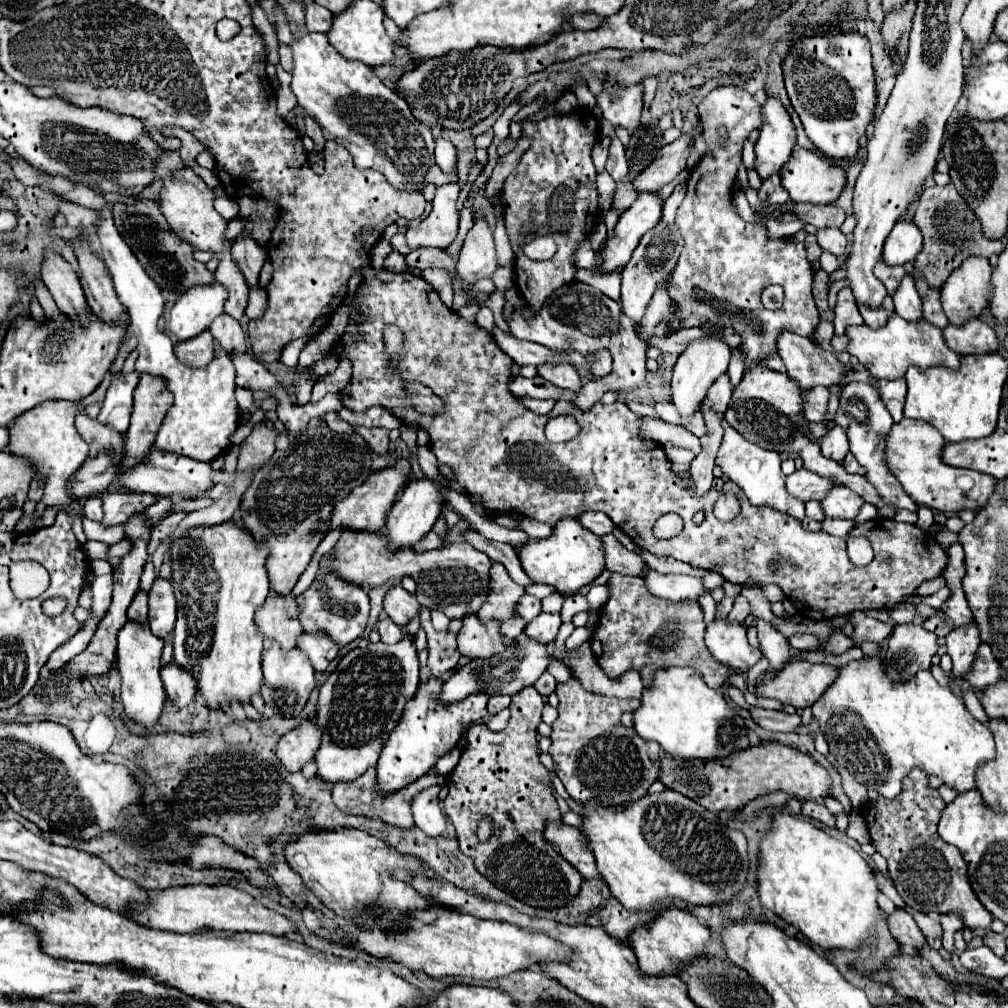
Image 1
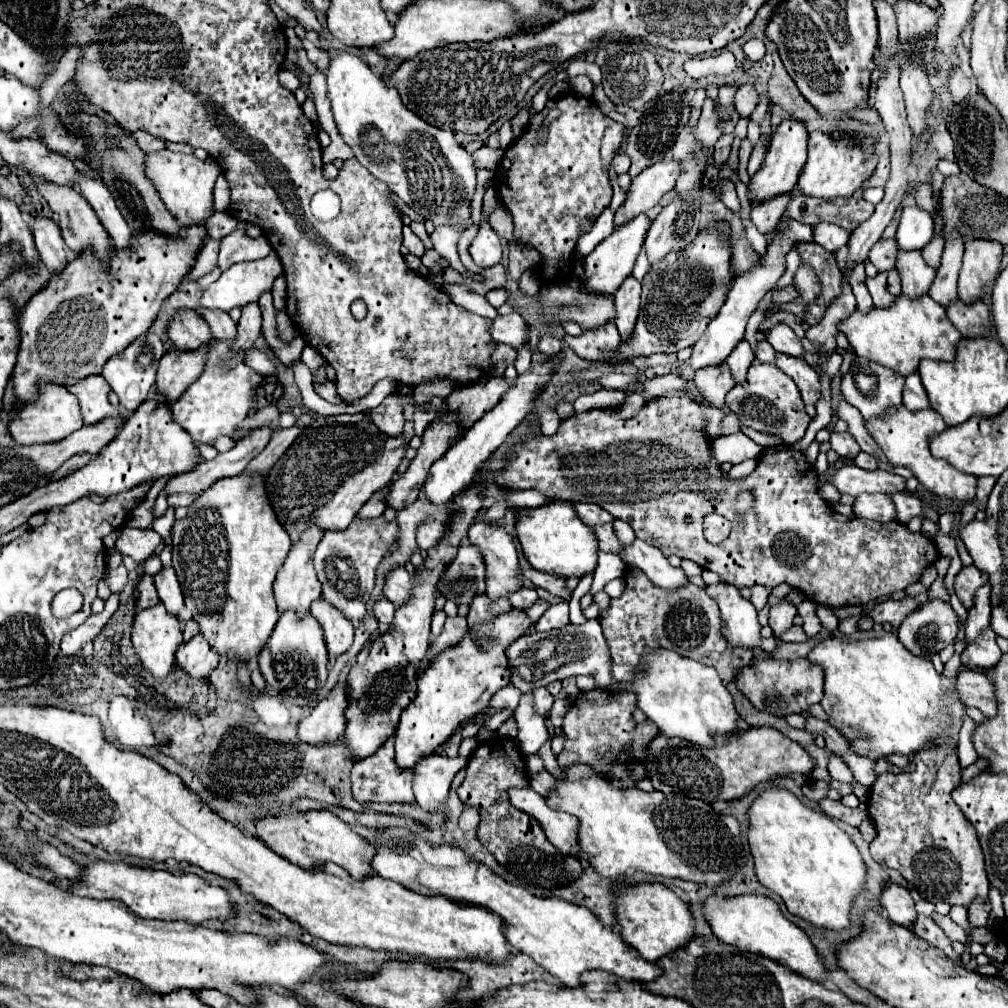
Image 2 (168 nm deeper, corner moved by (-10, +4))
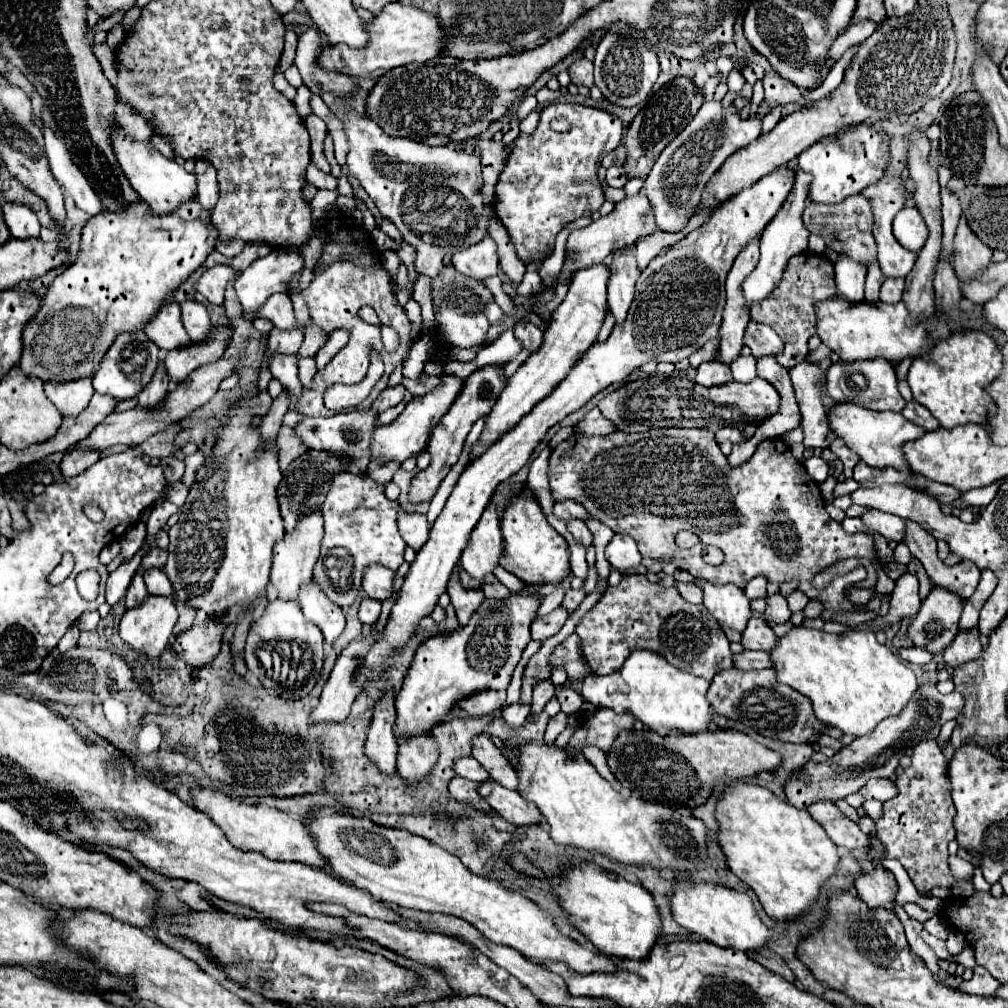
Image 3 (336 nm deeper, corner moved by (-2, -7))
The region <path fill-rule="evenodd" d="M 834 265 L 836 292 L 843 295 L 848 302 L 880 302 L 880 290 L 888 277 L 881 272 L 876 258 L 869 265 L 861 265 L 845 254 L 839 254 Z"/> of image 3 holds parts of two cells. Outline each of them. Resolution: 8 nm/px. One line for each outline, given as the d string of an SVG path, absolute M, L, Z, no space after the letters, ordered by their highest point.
M839 254L838 257L834 265L836 292L843 295L848 302L863 302L868 265L861 265L845 254Z
M876 258L868 265L864 283L864 300L868 303L880 302L880 290L888 277L881 272L879 260Z

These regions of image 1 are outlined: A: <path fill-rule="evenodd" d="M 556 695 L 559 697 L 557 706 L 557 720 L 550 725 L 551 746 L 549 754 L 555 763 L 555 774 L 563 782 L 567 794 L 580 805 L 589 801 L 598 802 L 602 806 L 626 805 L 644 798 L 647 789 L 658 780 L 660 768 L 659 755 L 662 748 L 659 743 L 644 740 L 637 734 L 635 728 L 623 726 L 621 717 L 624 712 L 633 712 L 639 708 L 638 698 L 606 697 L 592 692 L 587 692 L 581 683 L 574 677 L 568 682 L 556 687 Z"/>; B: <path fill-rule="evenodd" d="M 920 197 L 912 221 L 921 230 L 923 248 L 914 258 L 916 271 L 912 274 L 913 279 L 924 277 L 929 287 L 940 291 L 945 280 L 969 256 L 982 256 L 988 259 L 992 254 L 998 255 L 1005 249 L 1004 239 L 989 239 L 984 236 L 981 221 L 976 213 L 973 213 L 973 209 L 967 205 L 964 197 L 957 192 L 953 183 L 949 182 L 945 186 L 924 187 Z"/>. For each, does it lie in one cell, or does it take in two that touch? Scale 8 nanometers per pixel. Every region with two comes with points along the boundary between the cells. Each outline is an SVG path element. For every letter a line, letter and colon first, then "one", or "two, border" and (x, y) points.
A: one
B: one

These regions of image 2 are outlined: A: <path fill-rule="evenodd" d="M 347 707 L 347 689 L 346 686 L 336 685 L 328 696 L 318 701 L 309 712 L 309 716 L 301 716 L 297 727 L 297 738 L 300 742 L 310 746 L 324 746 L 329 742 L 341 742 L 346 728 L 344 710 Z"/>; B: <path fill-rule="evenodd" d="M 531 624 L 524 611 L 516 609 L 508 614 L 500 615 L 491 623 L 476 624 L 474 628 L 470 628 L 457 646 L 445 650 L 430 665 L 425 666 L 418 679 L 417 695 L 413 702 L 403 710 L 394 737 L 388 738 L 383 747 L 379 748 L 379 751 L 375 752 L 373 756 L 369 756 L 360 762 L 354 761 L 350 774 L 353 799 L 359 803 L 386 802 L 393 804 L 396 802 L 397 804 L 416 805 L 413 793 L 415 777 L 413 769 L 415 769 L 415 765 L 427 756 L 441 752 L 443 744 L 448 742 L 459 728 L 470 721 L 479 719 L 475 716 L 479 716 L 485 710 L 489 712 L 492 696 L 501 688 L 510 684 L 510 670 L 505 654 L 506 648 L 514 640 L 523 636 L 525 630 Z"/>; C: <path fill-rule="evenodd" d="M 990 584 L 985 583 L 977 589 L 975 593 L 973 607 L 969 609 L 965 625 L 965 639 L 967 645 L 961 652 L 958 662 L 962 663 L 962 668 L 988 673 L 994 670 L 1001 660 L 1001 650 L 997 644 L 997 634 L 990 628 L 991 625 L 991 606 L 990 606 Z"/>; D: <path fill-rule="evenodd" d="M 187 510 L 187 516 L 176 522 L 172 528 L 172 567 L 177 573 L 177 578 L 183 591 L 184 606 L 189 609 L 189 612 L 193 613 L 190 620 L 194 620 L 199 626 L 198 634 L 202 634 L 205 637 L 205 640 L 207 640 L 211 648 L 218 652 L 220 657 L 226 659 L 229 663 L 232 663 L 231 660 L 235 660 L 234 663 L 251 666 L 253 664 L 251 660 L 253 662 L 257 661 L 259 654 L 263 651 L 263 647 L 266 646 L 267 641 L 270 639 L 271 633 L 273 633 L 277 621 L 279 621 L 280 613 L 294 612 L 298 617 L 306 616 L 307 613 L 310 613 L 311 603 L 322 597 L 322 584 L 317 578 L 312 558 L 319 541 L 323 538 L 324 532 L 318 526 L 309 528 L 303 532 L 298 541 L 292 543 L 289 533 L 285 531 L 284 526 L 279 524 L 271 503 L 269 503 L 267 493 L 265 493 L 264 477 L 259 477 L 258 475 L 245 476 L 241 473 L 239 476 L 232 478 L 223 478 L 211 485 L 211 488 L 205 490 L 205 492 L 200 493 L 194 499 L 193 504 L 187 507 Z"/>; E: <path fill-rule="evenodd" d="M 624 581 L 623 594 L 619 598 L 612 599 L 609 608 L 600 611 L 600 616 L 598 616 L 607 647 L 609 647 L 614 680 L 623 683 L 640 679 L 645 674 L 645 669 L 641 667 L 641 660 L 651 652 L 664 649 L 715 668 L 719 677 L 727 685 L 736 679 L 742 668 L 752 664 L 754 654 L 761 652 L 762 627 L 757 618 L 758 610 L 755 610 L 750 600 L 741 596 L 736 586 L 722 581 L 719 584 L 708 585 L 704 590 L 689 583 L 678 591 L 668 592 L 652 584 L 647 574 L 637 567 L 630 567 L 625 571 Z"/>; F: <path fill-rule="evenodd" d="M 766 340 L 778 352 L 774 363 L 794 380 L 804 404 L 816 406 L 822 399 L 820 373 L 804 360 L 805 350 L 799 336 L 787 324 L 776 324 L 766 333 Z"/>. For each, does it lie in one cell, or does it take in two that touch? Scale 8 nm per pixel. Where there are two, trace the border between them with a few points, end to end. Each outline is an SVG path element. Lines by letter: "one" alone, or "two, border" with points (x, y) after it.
A: one
B: two, border (394, 737), (393, 753), (396, 765), (400, 769), (412, 769)
C: two, border (989, 627), (987, 626), (973, 642), (967, 643)
D: two, border (292, 543), (272, 583), (273, 599), (276, 610), (279, 613)
E: two, border (706, 589), (706, 593), (717, 605), (722, 637), (732, 646), (749, 648), (756, 652)
F: two, border (778, 353), (787, 353), (803, 359)

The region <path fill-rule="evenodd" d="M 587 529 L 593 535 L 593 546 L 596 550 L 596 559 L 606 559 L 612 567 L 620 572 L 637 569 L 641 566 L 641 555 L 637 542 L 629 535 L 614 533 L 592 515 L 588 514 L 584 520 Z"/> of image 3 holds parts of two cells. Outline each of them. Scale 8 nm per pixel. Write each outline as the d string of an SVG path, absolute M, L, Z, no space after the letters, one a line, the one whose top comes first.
M588 514L584 522L587 524L587 529L589 529L591 535L593 535L593 546L596 550L596 559L604 559L605 547L611 542L611 538L613 538L615 533L610 527L605 526L603 522L592 517L590 514Z
M615 533L604 551L604 559L620 572L641 566L637 542L629 535Z

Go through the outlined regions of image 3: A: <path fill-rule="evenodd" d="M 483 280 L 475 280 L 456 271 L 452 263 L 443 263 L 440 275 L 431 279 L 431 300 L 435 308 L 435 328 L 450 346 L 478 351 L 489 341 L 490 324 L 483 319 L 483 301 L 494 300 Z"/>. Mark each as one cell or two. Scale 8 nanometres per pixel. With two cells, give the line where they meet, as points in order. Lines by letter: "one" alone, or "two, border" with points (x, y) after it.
A: one

